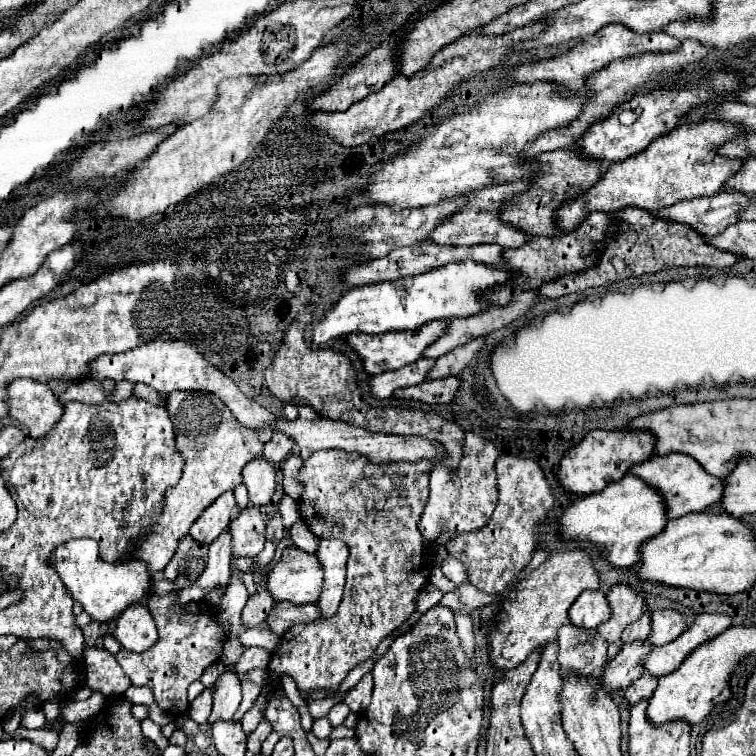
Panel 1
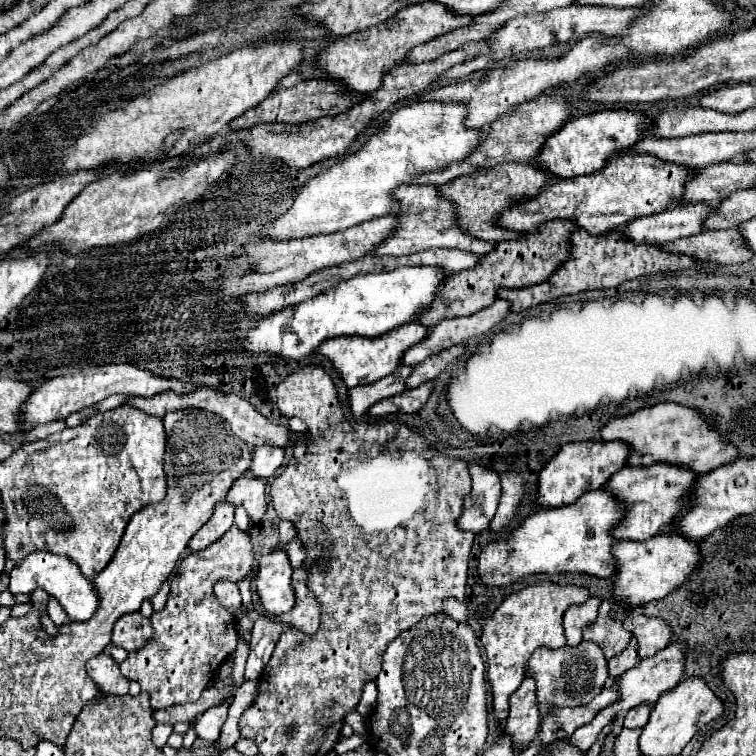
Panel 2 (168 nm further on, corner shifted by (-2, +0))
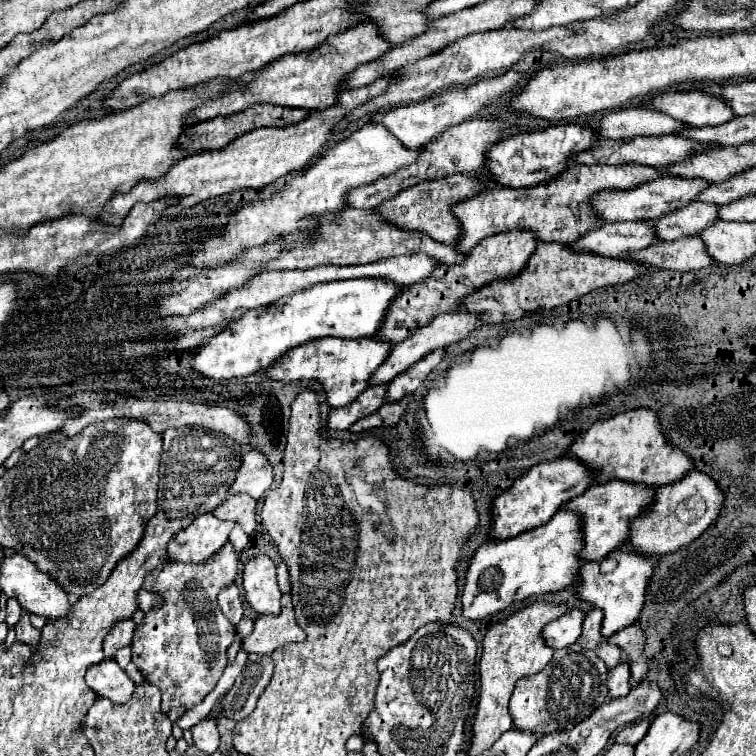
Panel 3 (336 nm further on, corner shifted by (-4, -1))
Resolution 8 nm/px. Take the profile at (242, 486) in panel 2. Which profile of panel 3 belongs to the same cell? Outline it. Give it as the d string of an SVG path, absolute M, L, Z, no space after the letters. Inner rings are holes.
M232 495L212 513L216 513L216 519L238 523L246 535L252 535L256 527L256 501L250 495Z

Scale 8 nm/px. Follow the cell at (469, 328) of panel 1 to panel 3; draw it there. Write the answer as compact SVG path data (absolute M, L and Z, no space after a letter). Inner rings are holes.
M452 311L452 313L444 313L444 315L436 315L428 325L424 327L418 327L416 333L412 333L410 337L406 337L404 341L392 345L390 349L390 355L386 357L386 361L374 371L372 379L370 379L370 385L380 385L380 383L386 383L386 381L392 381L398 373L406 371L410 365L414 365L416 361L420 361L424 355L432 353L434 349L442 349L446 345L452 345L452 343L458 343L460 339L464 339L470 331L474 331L476 327L480 325L480 319L478 315L472 315L472 313L464 313L464 311Z

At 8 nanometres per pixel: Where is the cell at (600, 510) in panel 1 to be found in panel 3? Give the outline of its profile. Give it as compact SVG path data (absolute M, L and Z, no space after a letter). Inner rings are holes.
M558 511L548 523L520 533L514 539L490 541L480 545L464 575L462 589L462 615L468 621L488 619L514 601L562 591L576 583L582 559L578 557L584 541L580 533L580 519L572 511Z

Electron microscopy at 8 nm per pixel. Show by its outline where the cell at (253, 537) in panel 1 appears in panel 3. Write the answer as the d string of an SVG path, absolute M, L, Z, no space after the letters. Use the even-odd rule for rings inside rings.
M226 543L206 563L166 563L152 593L162 597L162 605L148 611L132 639L132 663L144 679L162 691L162 711L174 707L192 709L214 689L228 663L226 651L234 643L236 627L228 623L218 607L216 595L220 589L234 583L238 571L238 553Z

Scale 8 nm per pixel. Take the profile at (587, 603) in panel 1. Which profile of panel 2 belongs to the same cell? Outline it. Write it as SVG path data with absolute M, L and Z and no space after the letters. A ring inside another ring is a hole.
M592 596L588 602L584 604L576 604L570 606L564 614L564 632L566 632L566 642L570 646L578 646L582 642L582 630L584 626L592 626L596 616L598 616L598 608L600 608L600 598Z

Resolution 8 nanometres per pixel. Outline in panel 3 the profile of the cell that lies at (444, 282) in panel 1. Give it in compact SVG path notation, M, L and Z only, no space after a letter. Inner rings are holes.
M346 279L308 287L300 293L278 299L268 307L244 313L236 323L228 325L210 341L200 343L190 367L202 377L222 381L258 373L270 367L286 351L312 339L374 337L398 291L400 287L396 283L384 283L382 279Z

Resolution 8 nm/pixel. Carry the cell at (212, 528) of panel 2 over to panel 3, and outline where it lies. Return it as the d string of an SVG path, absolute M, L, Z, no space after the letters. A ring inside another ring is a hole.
M212 513L198 515L168 543L168 559L180 563L202 563L228 541L232 527L232 521L220 521Z

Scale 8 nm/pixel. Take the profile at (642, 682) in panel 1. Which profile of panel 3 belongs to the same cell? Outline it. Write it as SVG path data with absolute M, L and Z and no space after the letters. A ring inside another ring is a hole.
M638 721L638 723L632 723L630 727L622 729L616 737L616 743L622 743L622 745L636 745L642 741L642 737L646 735L648 731L648 721Z

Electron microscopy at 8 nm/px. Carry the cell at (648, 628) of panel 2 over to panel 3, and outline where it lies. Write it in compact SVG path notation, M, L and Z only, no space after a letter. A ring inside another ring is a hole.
M634 623L630 627L624 627L622 631L614 633L608 637L608 643L620 647L626 655L626 661L630 665L630 679L632 681L642 681L644 675L648 673L648 663L644 655L644 633L642 629Z

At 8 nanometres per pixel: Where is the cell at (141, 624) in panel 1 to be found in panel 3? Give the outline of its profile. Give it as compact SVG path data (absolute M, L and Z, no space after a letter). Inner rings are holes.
M124 619L124 621L118 621L116 625L112 625L108 635L104 637L104 657L112 659L118 649L132 643L132 637L134 637L134 621Z

